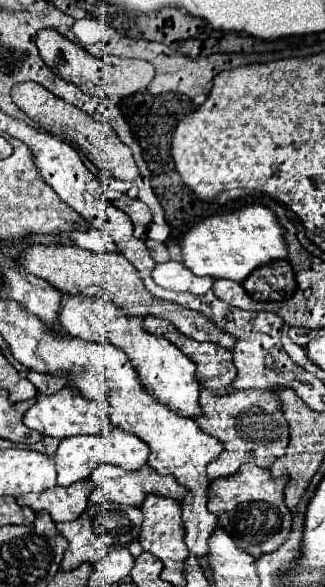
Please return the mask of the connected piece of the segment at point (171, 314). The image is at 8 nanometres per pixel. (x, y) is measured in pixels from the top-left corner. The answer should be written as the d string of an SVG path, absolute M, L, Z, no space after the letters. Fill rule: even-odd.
M32 245L28 247L22 257L18 259L18 263L32 275L48 281L52 287L62 289L66 293L82 293L88 297L98 297L100 293L108 293L114 303L118 303L118 307L122 307L124 311L128 311L130 315L152 315L152 317L160 317L160 319L168 319L172 321L184 335L196 339L196 341L212 341L218 343L226 349L232 351L232 345L236 345L236 339L228 333L224 333L222 329L216 329L216 325L212 325L212 321L208 321L204 317L204 313L196 313L192 309L184 309L176 303L170 301L160 301L158 297L152 297L152 293L148 293L148 289L144 287L138 271L128 263L128 259L120 253L92 253L80 247L62 247L62 245Z

